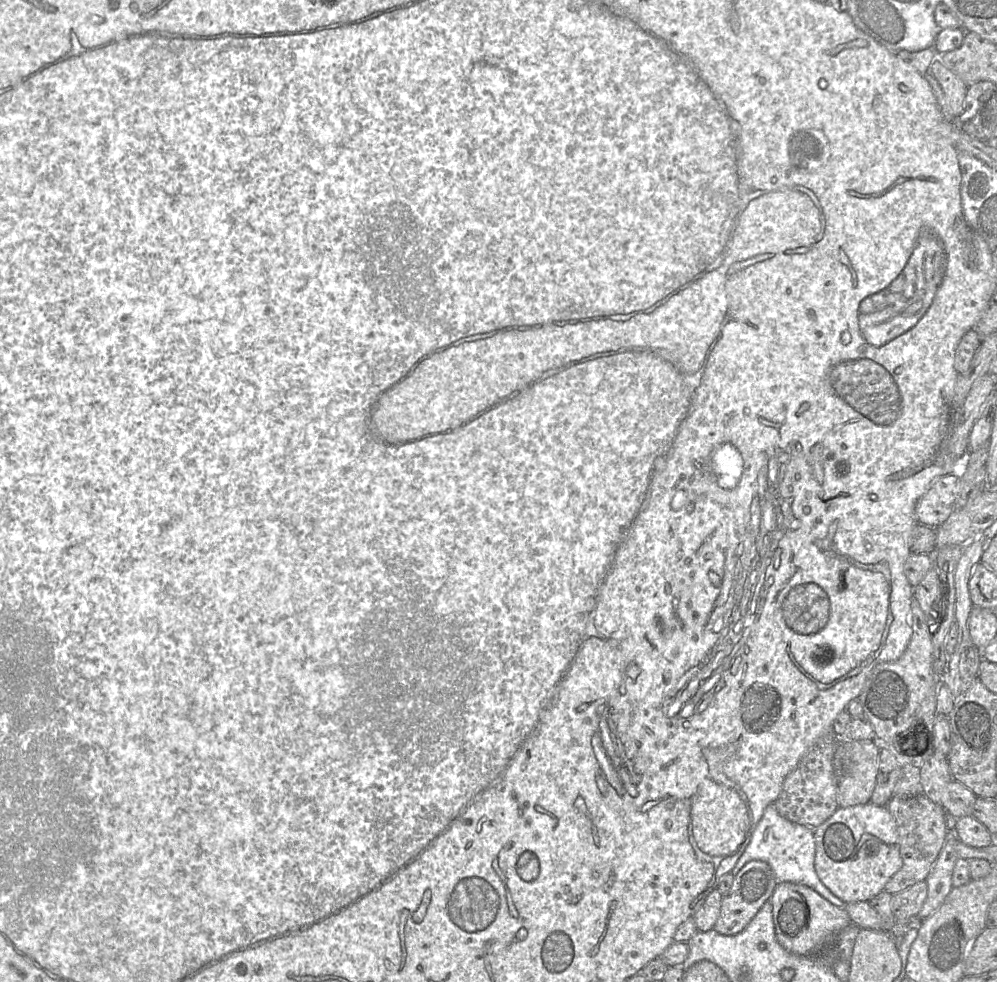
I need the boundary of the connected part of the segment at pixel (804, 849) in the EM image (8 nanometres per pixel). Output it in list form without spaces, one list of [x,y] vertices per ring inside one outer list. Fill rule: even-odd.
[[[770,804],[765,808],[748,845],[730,873],[735,877],[746,863],[753,860],[764,861],[773,870],[777,884],[791,882],[810,887],[833,905],[845,909],[846,903],[831,893],[818,878],[814,868],[814,859],[814,829],[783,818],[779,815],[774,805]]]

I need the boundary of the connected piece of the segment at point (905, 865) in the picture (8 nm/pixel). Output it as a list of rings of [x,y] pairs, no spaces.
[[[921,794],[915,797],[892,796],[887,803],[896,826],[902,867],[885,885],[884,891],[894,895],[925,881],[946,840],[951,835],[946,826],[946,811]]]

